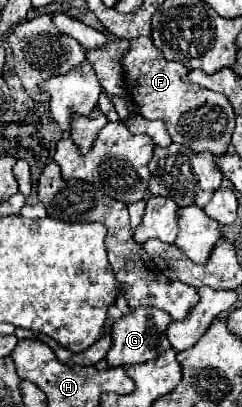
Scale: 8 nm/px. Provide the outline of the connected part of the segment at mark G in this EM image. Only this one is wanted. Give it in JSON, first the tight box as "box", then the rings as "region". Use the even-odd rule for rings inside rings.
{"box":[107,306,171,366],"region":[[[139,306],[139,310],[129,310],[123,318],[113,324],[111,338],[113,344],[107,352],[109,366],[129,366],[155,360],[159,354],[167,352],[171,344],[167,342],[167,326],[171,324],[171,316],[163,314],[163,310],[155,310],[153,306]]]}

